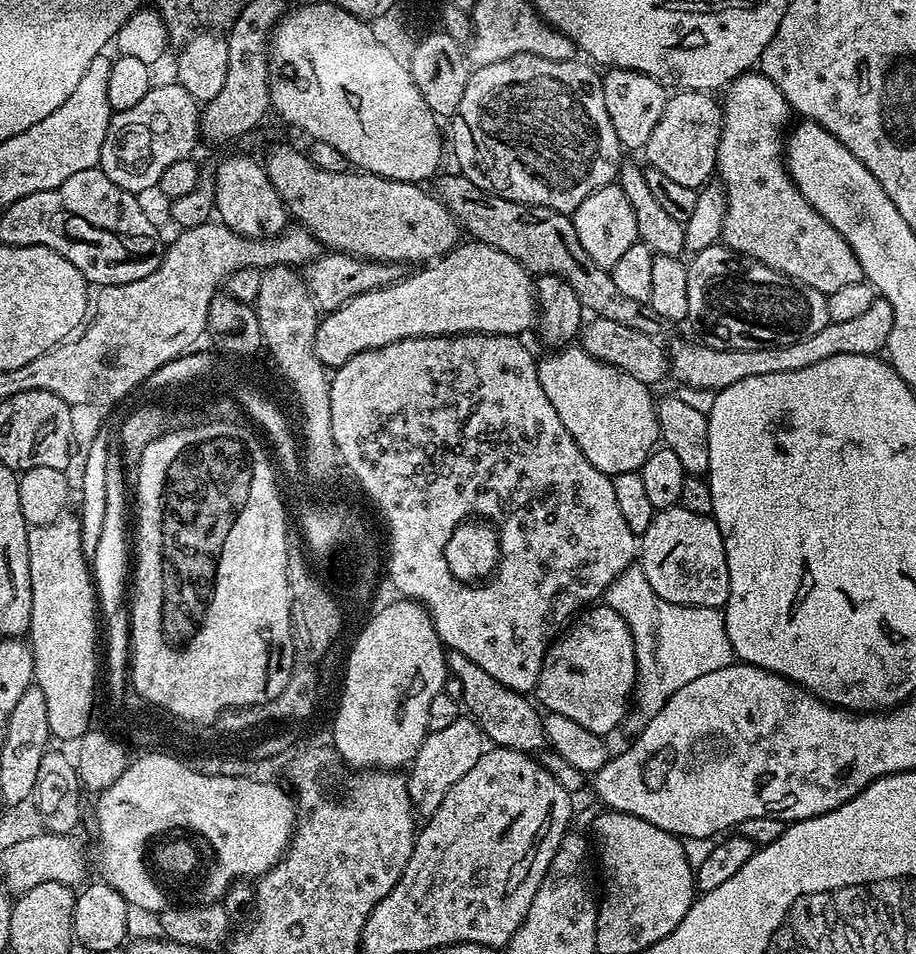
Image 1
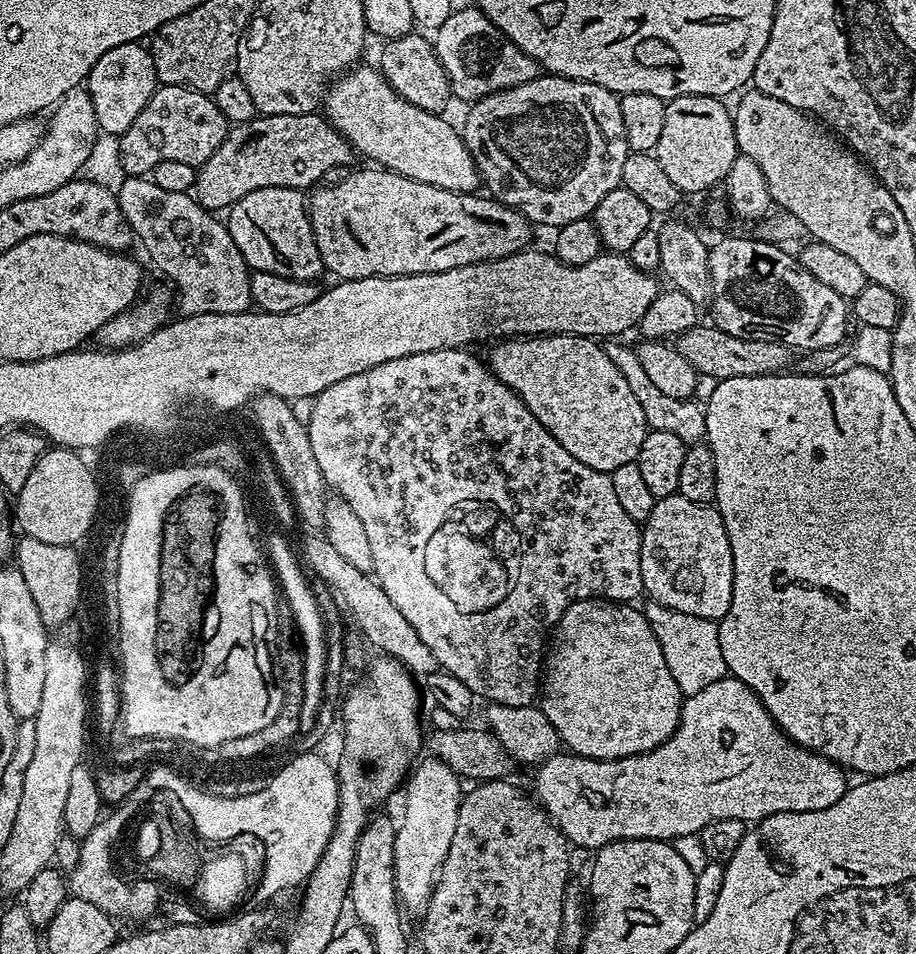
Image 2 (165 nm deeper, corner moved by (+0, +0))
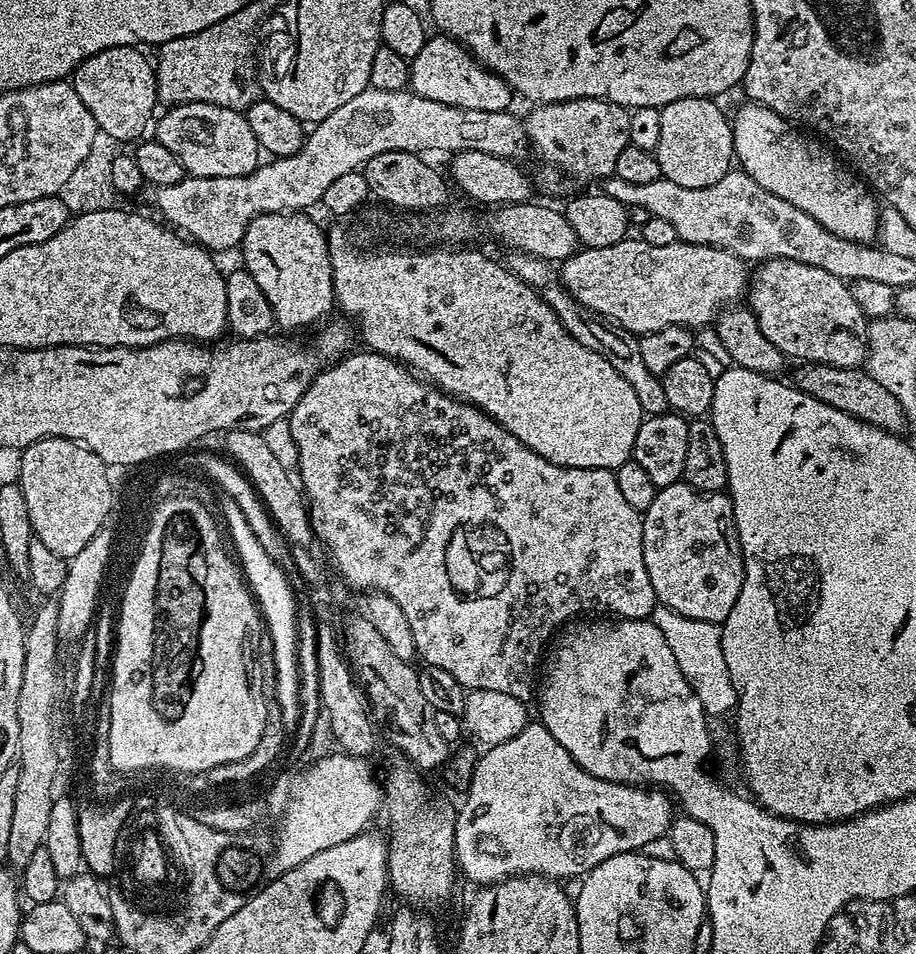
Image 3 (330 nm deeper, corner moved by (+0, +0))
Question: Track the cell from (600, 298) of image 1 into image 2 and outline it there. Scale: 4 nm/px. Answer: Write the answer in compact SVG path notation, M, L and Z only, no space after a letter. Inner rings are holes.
M697 326L686 330L675 337L674 346L690 366L701 377L709 376L712 382L726 378L754 378L755 376L778 376L789 371L792 364L793 349L782 342L762 342L750 338L738 338L734 334L726 334L715 326L703 328Z

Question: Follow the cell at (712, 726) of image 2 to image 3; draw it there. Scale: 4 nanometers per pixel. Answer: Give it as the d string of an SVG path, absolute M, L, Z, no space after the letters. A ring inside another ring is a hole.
M529 722L521 732L514 734L514 738L510 738L501 744L493 744L485 752L476 763L472 778L466 785L468 793L464 796L464 805L459 805L456 814L456 862L459 871L463 875L465 872L476 883L476 886L499 884L501 880L507 877L525 874L551 876L553 878L561 878L560 876L583 878L587 876L590 870L594 870L594 866L606 862L606 858L614 858L623 852L639 852L646 846L646 842L654 842L654 838L667 836L668 827L673 822L673 801L667 791L656 786L647 788L594 778L594 774L582 770L582 766L578 766L578 762L574 762L574 758L570 758L566 746L562 746L562 742L558 742L558 738L554 738L554 734L550 734L550 730L546 730L546 726L539 722Z

